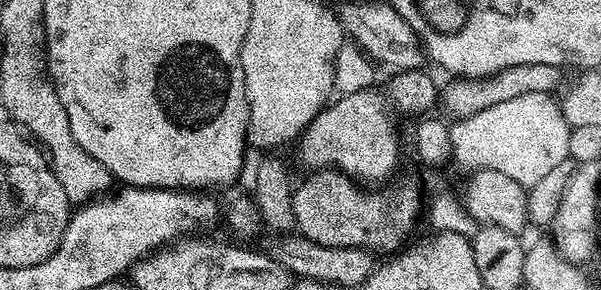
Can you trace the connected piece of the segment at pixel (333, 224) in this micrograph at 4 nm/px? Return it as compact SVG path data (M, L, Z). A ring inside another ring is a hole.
M332 171L317 172L310 178L292 192L295 230L305 239L327 247L357 247L373 253L396 253L413 238L412 230L420 219L418 188L361 189L347 175Z

